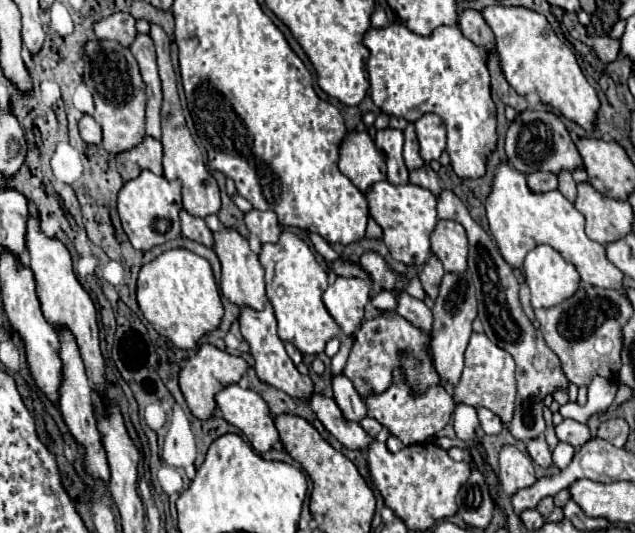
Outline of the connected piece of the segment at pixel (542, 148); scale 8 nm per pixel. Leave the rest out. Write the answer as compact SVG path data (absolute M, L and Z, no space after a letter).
M552 111L518 113L506 131L506 155L508 161L524 175L530 175L530 171L554 171L554 173L562 169L572 171L574 167L582 165L582 157L576 145L572 143L564 123Z

